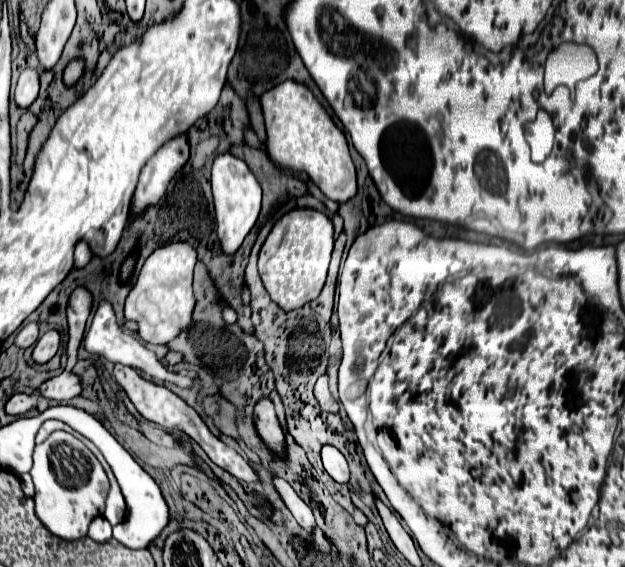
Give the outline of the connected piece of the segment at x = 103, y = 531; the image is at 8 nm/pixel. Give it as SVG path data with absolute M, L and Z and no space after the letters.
M98 516L92 520L88 536L96 542L108 542L112 538L112 524L104 516Z

